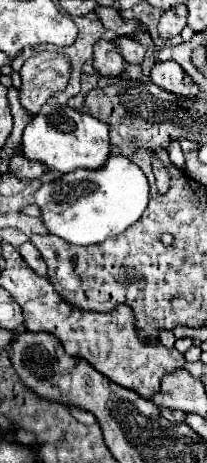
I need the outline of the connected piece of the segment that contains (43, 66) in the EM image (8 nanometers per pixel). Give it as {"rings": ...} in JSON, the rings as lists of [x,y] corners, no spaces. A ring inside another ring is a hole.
{"rings":[[[38,51],[24,61],[20,75],[20,101],[32,115],[36,115],[54,93],[64,91],[68,85],[68,75],[60,75],[52,67],[52,61],[44,59]]]}

